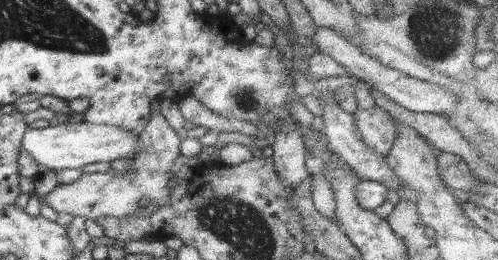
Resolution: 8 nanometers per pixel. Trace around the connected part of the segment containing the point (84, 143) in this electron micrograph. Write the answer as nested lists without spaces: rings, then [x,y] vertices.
[[[57,122],[43,129],[25,129],[21,135],[21,151],[25,151],[41,170],[49,171],[77,169],[98,162],[111,162],[115,159],[131,158],[137,151],[137,132],[89,122]]]

